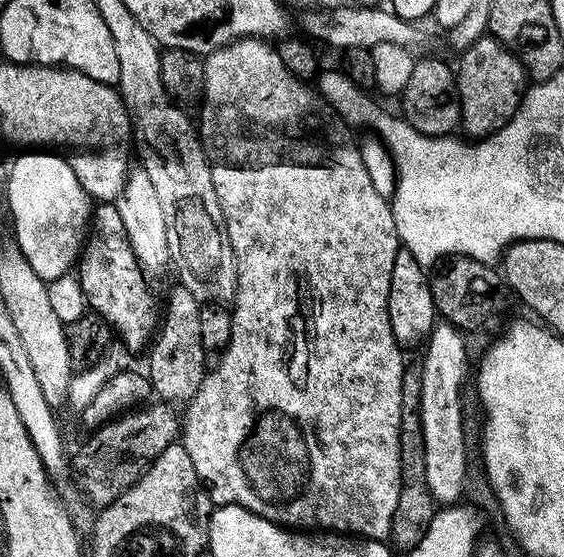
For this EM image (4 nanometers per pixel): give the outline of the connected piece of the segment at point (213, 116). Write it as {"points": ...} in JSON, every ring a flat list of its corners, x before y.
{"points":[[252,37,236,39,234,43,229,43,225,47,220,47,217,51,213,51,210,55,204,56,204,61,205,98,199,104,199,112,201,111,199,134,201,142,205,144,205,156,209,158,211,181,215,181,215,193,219,197,221,208,223,209,225,233,228,235,231,241,231,249,235,253,235,261,237,262,237,294,231,304,233,328,230,333,230,341,226,344,224,350,220,352,219,358,221,360,218,361,217,368,214,371,212,368,206,374,202,384,199,385,197,395,188,401,187,408,189,409,186,413,183,413,183,426,180,428,179,441,191,456,191,462,195,465,195,473,207,488,209,497,213,500,214,504,224,505,230,503,236,507,242,507,286,529,324,529,329,533,348,533,353,537,364,537,378,541,388,540,391,521,395,517,395,505,399,505,399,489,401,488,401,386,403,385,403,377,407,370,405,359,401,356,403,348,392,335,391,321,388,319,388,291,391,289,391,271,399,248,390,200,380,196,375,191,374,186,371,185,371,178,367,175,363,159,360,156,358,140,353,140,354,132,349,124,344,123,333,112,332,107,321,98,320,94,312,86,306,85,288,71,287,66,283,65,282,58,279,57,276,46,272,42]]}

